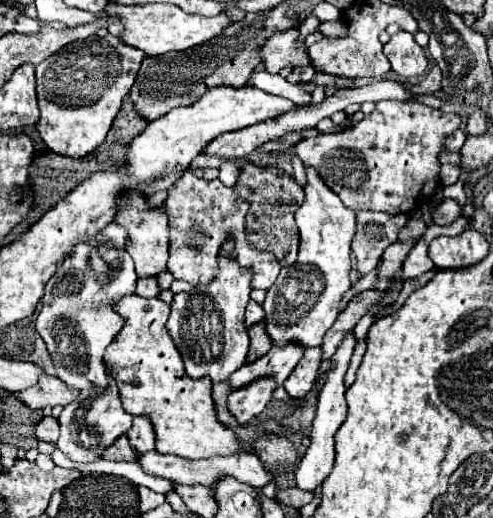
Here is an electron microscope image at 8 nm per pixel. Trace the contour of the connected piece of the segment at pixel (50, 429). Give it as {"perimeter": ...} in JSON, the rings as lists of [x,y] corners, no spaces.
{"perimeter":[[[44,417],[38,425],[36,425],[36,437],[40,441],[50,441],[56,443],[58,441],[58,433],[60,433],[60,423],[54,417]]]}

